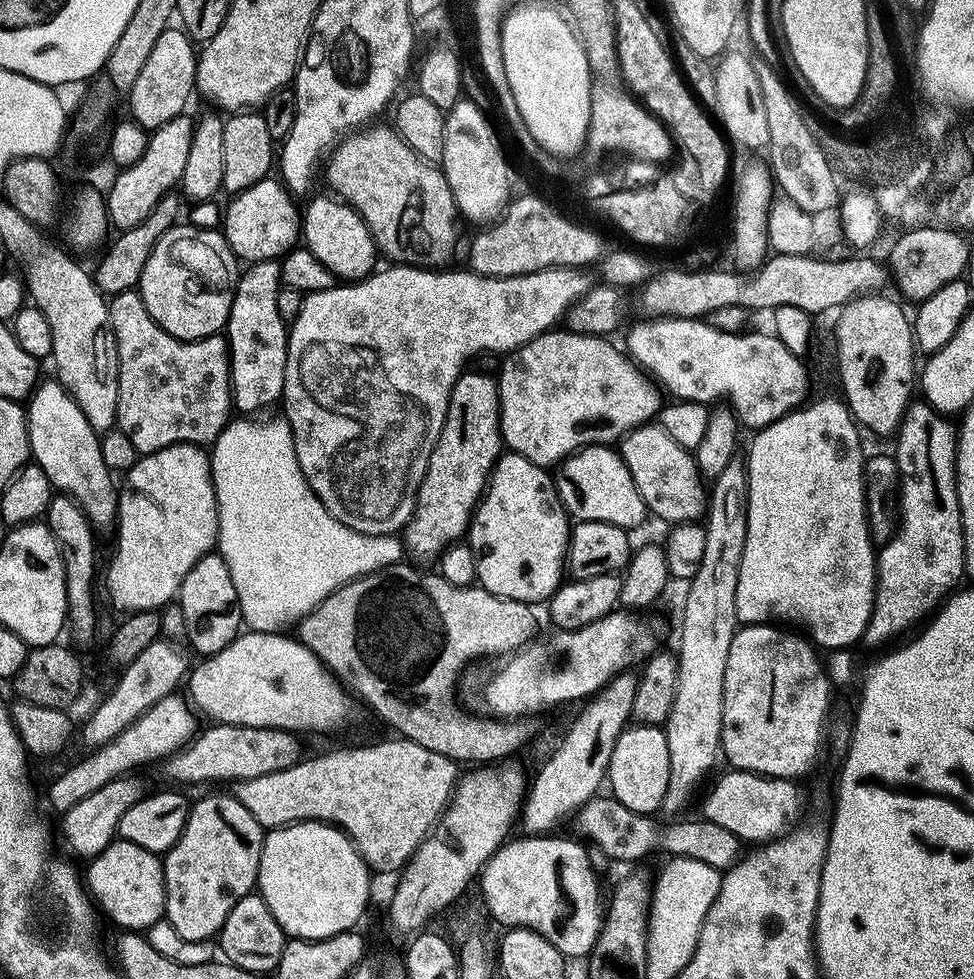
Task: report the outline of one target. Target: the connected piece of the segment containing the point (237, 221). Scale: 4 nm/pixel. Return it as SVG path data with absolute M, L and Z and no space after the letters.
M279 179L258 182L231 203L223 213L222 231L237 260L249 265L276 262L297 247L302 236L302 212L296 209L297 201Z

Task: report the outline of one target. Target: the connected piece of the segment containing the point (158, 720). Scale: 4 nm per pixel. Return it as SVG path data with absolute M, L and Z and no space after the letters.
M173 694L158 702L141 719L126 729L117 739L99 749L93 760L84 760L73 768L68 768L52 784L48 792L48 800L57 814L63 814L74 810L78 802L86 802L90 794L98 794L110 782L122 780L127 777L134 768L142 768L146 764L159 765L161 762L180 752L194 740L198 734L196 728L197 715L189 701L180 694Z

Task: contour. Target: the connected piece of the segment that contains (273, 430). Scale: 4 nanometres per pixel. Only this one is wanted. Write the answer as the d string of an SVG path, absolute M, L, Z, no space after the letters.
M236 418L228 425L228 429L216 439L214 447L211 449L212 458L212 477L216 487L216 497L220 507L220 539L218 541L219 555L224 557L226 566L230 566L230 578L234 578L234 586L238 589L238 598L242 606L244 623L254 632L274 632L288 630L288 627L299 625L300 621L305 620L312 611L326 598L333 596L337 590L344 588L347 584L352 584L356 580L371 578L385 570L392 569L396 564L401 563L406 556L406 548L403 543L399 544L396 536L364 536L360 532L355 532L352 528L347 528L338 518L326 510L326 506L314 494L314 490L308 484L306 474L298 462L298 454L294 446L294 434L288 425L287 419L268 420L265 424L259 424L256 418Z

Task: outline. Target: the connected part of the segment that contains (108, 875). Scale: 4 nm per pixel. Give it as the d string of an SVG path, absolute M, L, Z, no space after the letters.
M117 839L102 855L87 865L86 888L91 899L125 933L147 933L166 916L166 878L164 862L157 853L142 850Z

